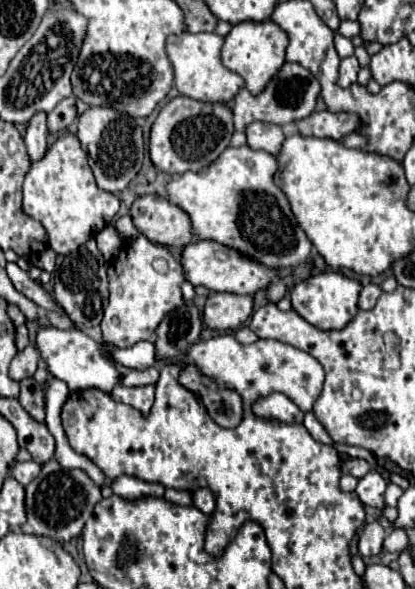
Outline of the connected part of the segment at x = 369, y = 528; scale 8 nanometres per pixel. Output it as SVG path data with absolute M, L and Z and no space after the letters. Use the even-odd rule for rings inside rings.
M375 520L363 526L363 530L359 532L359 542L357 542L357 550L359 554L365 556L377 556L381 552L381 544L385 538L385 530L383 526Z

